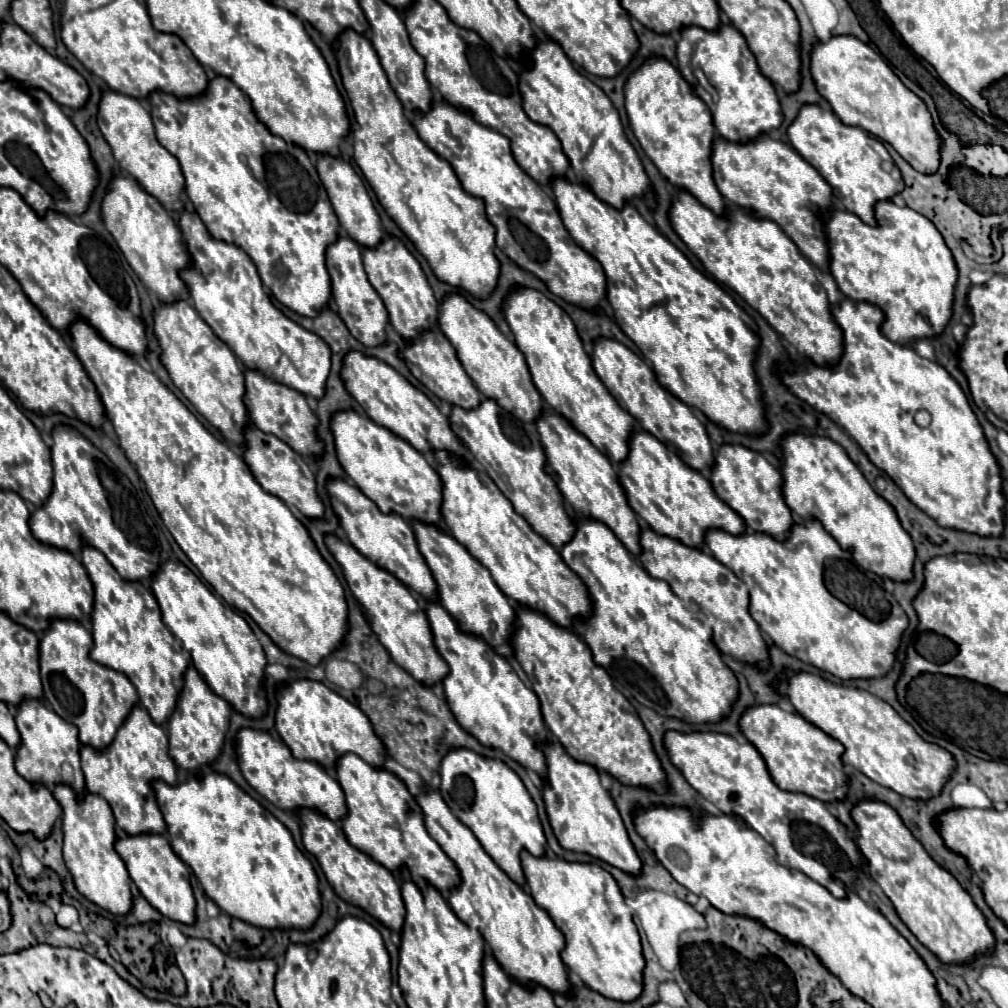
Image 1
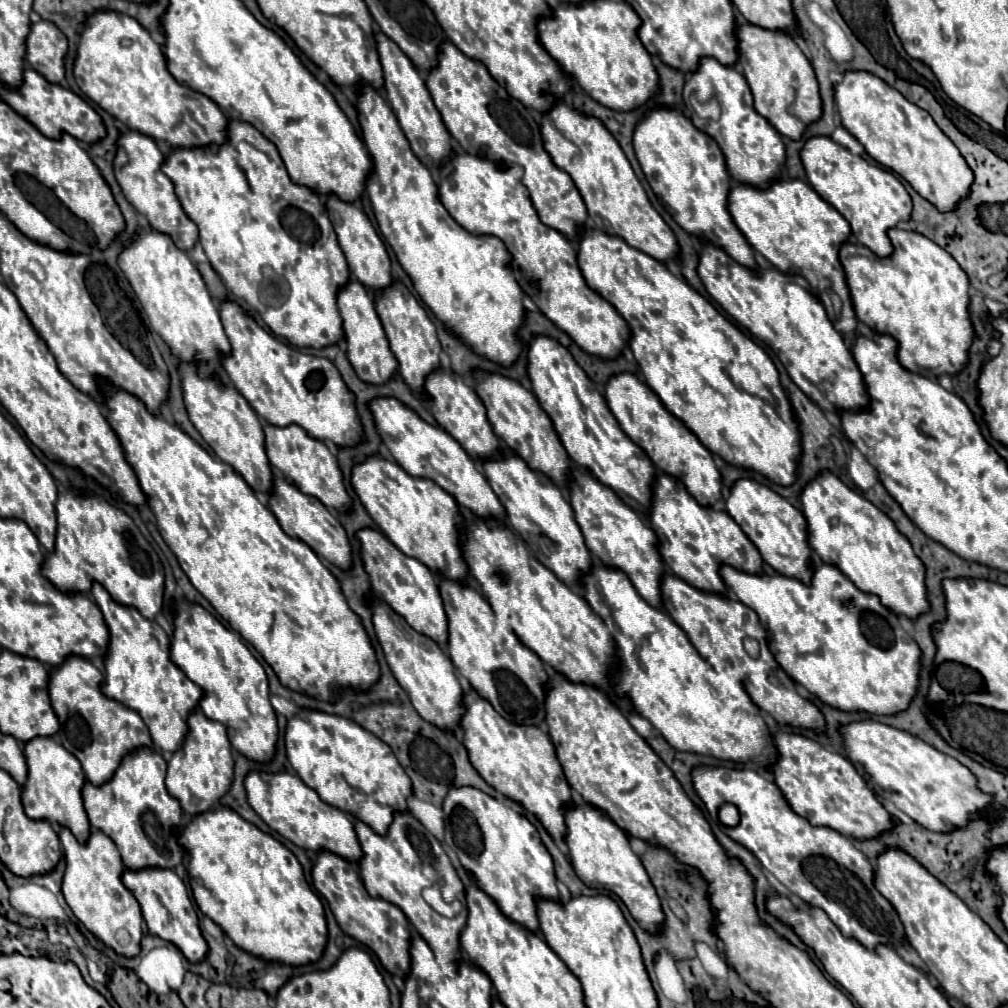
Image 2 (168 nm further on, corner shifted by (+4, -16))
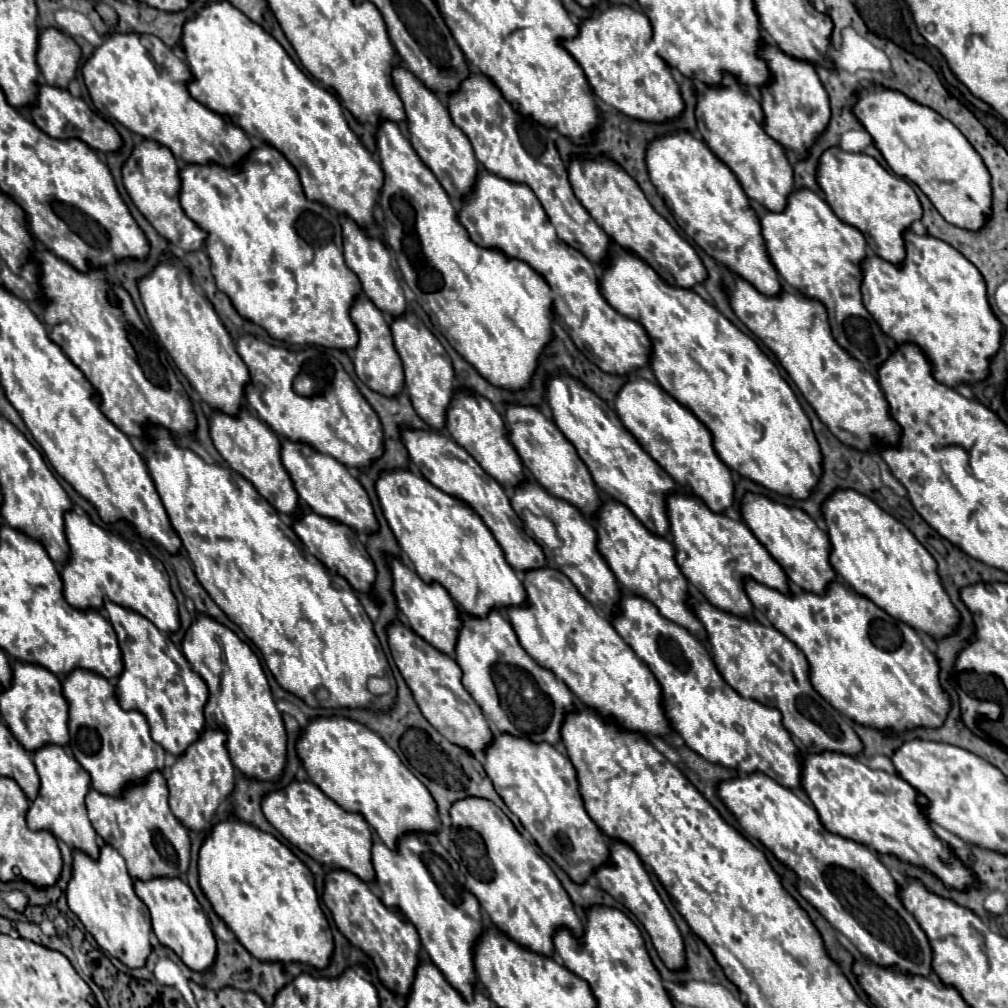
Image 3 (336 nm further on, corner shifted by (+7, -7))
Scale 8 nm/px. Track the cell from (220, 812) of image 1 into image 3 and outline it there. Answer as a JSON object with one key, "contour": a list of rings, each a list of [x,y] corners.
{"contour":[[[222,821],[200,847],[200,887],[214,911],[250,955],[270,963],[304,963],[326,969],[334,939],[320,909],[310,869],[276,837],[242,821]]]}

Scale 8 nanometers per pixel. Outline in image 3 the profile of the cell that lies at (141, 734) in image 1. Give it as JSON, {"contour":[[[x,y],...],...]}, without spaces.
{"contour":[[[150,773],[144,785],[136,785],[122,797],[108,797],[98,791],[86,795],[88,817],[102,837],[102,841],[114,847],[128,865],[132,879],[156,879],[156,877],[182,877],[190,865],[190,839],[186,827],[174,817],[168,805],[168,787],[162,773]]]}

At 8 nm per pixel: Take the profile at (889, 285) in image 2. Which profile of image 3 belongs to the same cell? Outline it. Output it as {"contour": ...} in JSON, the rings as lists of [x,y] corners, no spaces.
{"contour":[[[908,231],[904,239],[906,239],[906,259],[902,267],[896,267],[880,257],[864,259],[862,263],[864,307],[882,327],[882,331],[896,343],[918,345],[926,353],[926,357],[934,363],[934,377],[944,385],[958,387],[960,383],[984,381],[990,373],[990,359],[1000,349],[1002,323],[990,309],[982,273],[960,251],[956,251],[952,245],[940,239],[920,237],[912,231]]]}

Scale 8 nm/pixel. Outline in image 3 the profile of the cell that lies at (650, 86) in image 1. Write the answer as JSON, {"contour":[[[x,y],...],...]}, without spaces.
{"contour":[[[686,131],[664,135],[648,145],[646,163],[652,183],[670,203],[682,231],[712,259],[748,281],[762,295],[778,297],[782,283],[776,267],[766,255],[760,219],[734,173],[708,149],[708,145]]]}

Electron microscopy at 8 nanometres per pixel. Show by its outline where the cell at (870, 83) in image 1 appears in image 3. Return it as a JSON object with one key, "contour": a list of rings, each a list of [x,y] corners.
{"contour":[[[880,85],[860,91],[854,113],[874,137],[876,147],[892,171],[916,183],[948,223],[968,231],[980,231],[984,227],[992,211],[990,173],[980,153],[968,143],[958,127],[930,107]]]}

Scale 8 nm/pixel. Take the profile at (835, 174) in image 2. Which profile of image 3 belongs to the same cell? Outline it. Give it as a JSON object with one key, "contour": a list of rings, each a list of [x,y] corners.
{"contour":[[[838,147],[828,149],[820,157],[818,183],[838,219],[862,231],[870,253],[900,267],[906,257],[904,233],[914,221],[922,219],[922,205],[910,183],[888,173],[874,157],[866,153],[846,153]]]}

